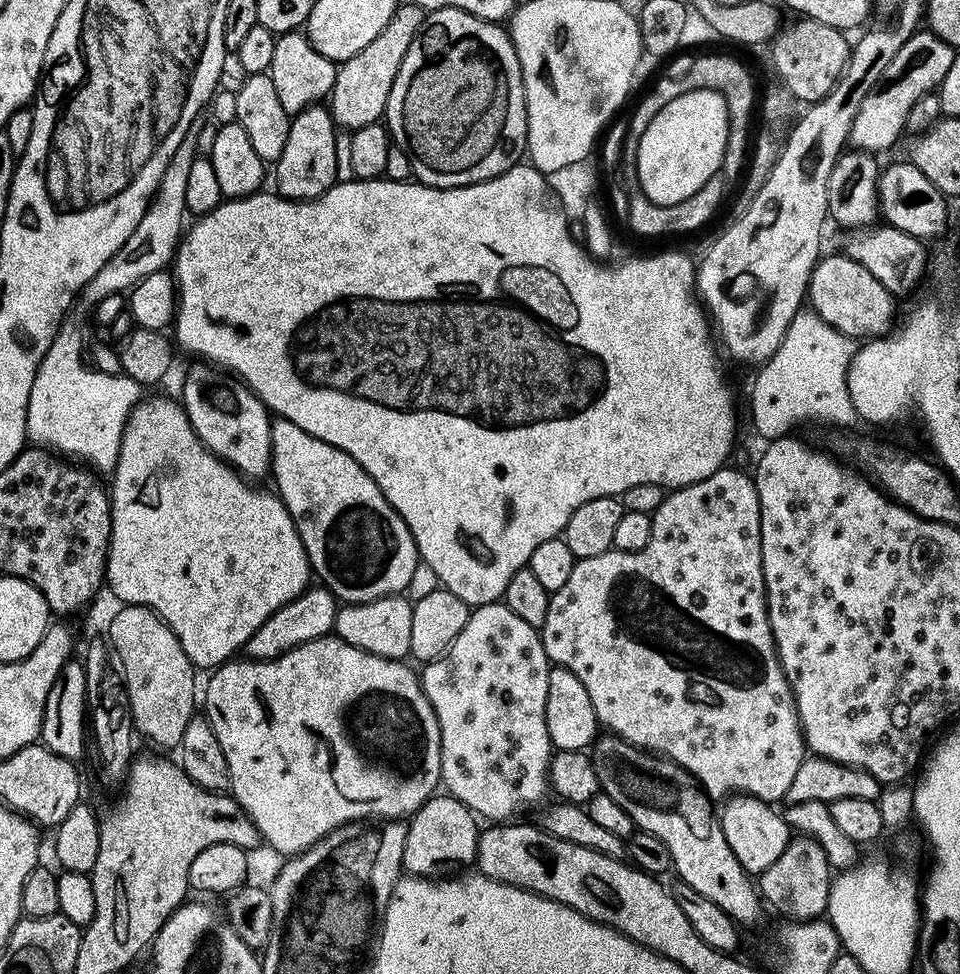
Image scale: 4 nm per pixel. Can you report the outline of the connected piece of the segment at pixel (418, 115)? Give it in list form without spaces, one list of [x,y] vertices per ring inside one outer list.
[[[439,8],[428,12],[420,33],[414,38],[414,42],[410,42],[410,50],[406,50],[406,58],[402,58],[402,70],[398,70],[398,78],[394,78],[394,86],[388,95],[388,105],[384,108],[383,119],[386,121],[393,145],[401,148],[406,154],[412,167],[412,176],[421,184],[429,184],[431,188],[464,188],[467,184],[477,184],[501,176],[506,170],[521,163],[528,143],[528,111],[524,101],[522,66],[512,45],[509,29],[499,23],[478,18],[461,8]]]

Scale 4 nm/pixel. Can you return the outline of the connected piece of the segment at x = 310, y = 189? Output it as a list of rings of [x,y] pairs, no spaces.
[[[323,103],[295,113],[291,117],[286,134],[286,146],[274,161],[276,168],[275,191],[288,200],[313,200],[337,183],[336,132],[338,125],[332,113]]]

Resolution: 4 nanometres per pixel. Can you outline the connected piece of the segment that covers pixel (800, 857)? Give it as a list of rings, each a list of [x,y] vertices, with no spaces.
[[[797,835],[789,839],[787,848],[778,856],[778,861],[771,864],[758,878],[758,890],[761,897],[791,921],[811,920],[821,917],[826,911],[829,900],[829,886],[832,881],[832,867],[826,858],[825,851],[818,842],[808,836]]]

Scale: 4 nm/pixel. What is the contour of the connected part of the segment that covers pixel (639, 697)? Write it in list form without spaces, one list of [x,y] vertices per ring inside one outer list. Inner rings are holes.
[[[725,466],[719,468],[714,474],[710,474],[710,478],[706,478],[702,482],[694,482],[687,484],[684,488],[677,488],[669,491],[665,495],[664,501],[657,506],[655,512],[651,513],[652,525],[650,526],[650,542],[646,542],[646,546],[642,546],[642,550],[637,552],[618,552],[610,551],[598,554],[594,558],[586,558],[585,560],[577,560],[574,570],[570,570],[570,578],[562,586],[562,590],[551,593],[552,601],[550,602],[550,610],[546,610],[546,622],[543,628],[539,629],[540,641],[544,644],[544,649],[548,655],[549,661],[553,665],[570,670],[574,674],[574,678],[578,678],[578,682],[582,682],[582,686],[586,686],[586,694],[590,694],[590,703],[594,705],[594,714],[597,721],[601,725],[604,724],[609,733],[614,736],[621,736],[626,742],[630,742],[635,748],[645,748],[647,752],[654,752],[658,756],[664,756],[668,760],[672,760],[678,766],[682,766],[687,772],[696,779],[697,784],[708,793],[709,797],[727,798],[733,794],[743,794],[745,796],[753,796],[759,800],[769,802],[778,802],[784,800],[786,790],[790,790],[790,781],[794,778],[794,773],[798,770],[798,766],[802,766],[802,762],[806,758],[806,745],[804,743],[804,731],[800,728],[800,719],[796,713],[796,700],[792,696],[792,688],[788,684],[786,674],[780,665],[780,655],[776,652],[776,643],[774,642],[774,634],[770,626],[770,618],[768,617],[768,599],[766,598],[766,590],[764,589],[764,579],[762,578],[762,546],[760,545],[760,503],[758,502],[758,490],[756,489],[756,481],[751,475],[748,476],[744,472],[739,472],[733,466]]]

